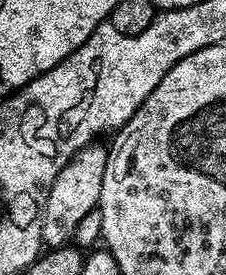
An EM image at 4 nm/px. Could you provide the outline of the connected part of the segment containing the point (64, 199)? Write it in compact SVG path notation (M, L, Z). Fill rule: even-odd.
M103 143L87 144L58 174L44 203L42 238L49 249L65 247L75 237L78 222L97 211L102 194L102 174L106 174L108 148Z

